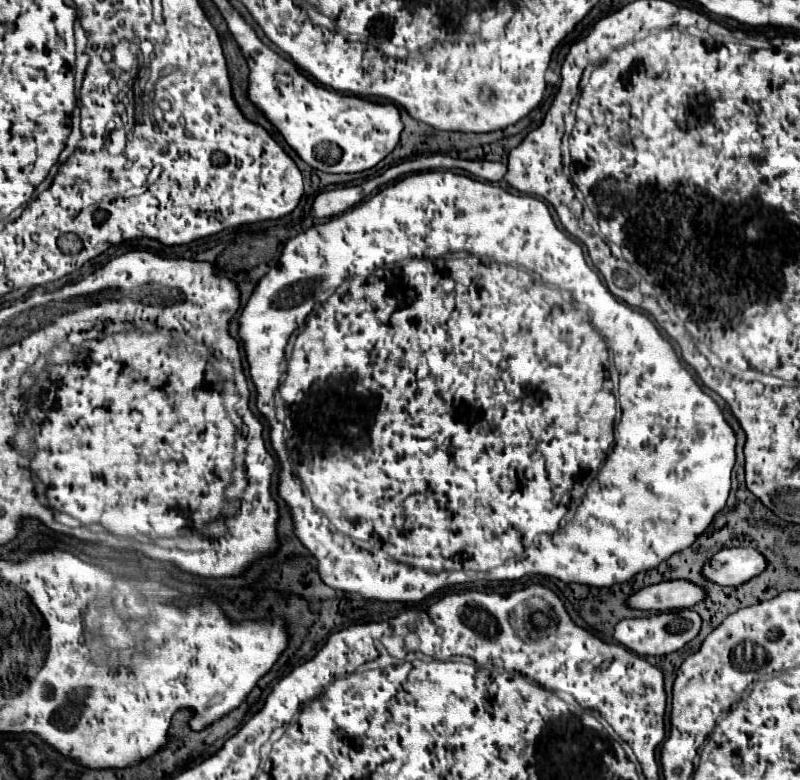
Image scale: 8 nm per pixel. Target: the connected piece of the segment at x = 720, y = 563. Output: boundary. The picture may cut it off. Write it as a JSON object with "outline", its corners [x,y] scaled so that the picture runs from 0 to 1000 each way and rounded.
{"outline":[[[901,704],[879,727],[884,742],[896,750],[929,750],[959,729],[959,717],[946,704]]]}

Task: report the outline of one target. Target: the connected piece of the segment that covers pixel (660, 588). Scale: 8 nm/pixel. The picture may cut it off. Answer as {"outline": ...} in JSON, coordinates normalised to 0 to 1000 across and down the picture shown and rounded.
{"outline":[[[859,742],[831,745],[814,750],[786,765],[786,776],[804,783],[834,783],[834,781],[856,781],[876,773],[884,765],[884,758]]]}

